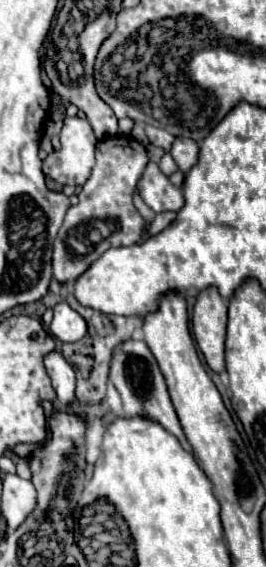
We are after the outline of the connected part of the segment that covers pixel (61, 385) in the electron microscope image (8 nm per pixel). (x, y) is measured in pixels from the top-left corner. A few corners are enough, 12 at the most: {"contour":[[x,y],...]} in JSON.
{"contour":[[59,351],[45,357],[57,401],[75,401],[75,371]]}

